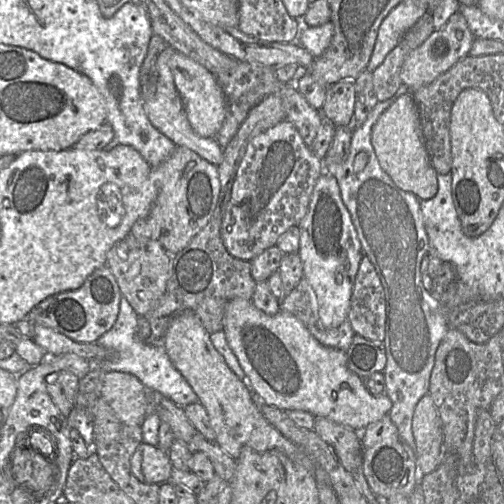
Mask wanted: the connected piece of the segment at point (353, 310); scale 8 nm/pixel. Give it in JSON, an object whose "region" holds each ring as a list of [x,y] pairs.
{"region":[[[365,255],[361,260],[356,276],[356,281],[350,301],[348,320],[355,334],[367,340],[373,341],[374,343],[383,345],[384,347],[386,329],[385,292],[373,264]]]}

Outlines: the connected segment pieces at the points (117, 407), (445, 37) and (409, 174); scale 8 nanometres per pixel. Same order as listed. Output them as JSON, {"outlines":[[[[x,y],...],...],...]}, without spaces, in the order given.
{"outlines":[[[[108,371],[103,377],[100,397],[123,424],[141,426],[147,417],[148,392],[134,375]]],[[[457,12],[450,16],[442,29],[435,30],[419,47],[405,59],[401,69],[401,80],[411,92],[430,84],[450,70],[456,63],[469,56],[474,35],[470,31],[464,16]]],[[[412,94],[402,95],[383,113],[373,128],[372,146],[381,168],[398,188],[414,194],[420,201],[436,195],[438,174],[430,162]]]]}

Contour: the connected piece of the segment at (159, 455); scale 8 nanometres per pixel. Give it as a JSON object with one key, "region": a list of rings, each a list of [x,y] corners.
{"region":[[[141,443],[131,458],[131,471],[143,483],[166,483],[170,480],[172,469],[168,452],[158,446]]]}

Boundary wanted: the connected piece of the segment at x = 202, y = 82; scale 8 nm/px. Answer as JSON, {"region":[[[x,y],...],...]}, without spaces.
{"region":[[[174,51],[170,57],[169,67],[193,131],[204,138],[216,138],[228,113],[228,102],[217,77],[178,51]]]}

